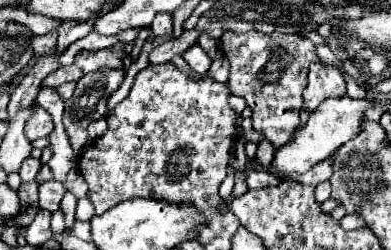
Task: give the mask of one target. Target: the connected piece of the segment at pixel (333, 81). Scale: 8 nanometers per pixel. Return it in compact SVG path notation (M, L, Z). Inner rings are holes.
M310 63L308 67L308 87L304 89L304 107L300 111L300 121L304 123L310 113L330 97L346 95L346 79L342 71L328 63Z

